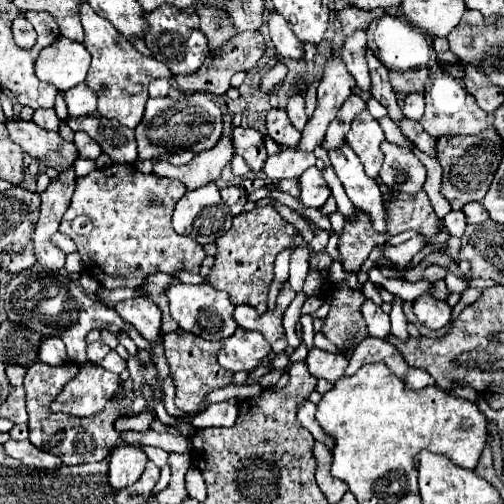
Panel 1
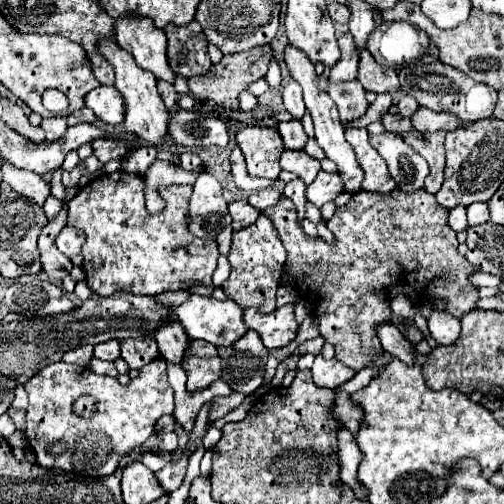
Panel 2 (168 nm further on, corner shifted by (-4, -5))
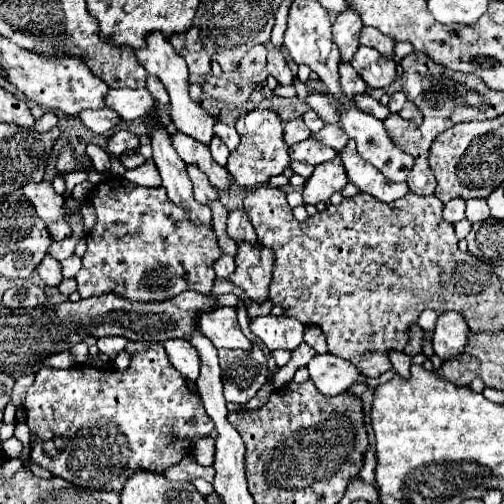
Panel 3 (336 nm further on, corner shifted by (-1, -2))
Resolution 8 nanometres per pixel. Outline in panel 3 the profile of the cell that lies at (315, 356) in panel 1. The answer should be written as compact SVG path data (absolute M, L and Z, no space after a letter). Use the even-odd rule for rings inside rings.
M317 354L307 368L313 384L325 396L337 396L349 390L361 376L351 362L333 354Z

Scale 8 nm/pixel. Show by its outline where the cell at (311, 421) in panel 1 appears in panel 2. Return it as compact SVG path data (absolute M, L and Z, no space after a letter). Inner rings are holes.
M338 427L338 461L340 461L340 479L350 485L358 499L364 499L364 489L356 481L356 469L358 461L362 459L362 453L358 445L354 443L352 433L346 427Z

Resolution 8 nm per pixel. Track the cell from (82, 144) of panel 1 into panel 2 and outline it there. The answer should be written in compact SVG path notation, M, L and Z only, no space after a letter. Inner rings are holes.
M104 137L94 139L92 147L94 147L94 155L102 163L108 163L112 159L122 159L128 153L126 141L114 141L114 139L104 139Z

